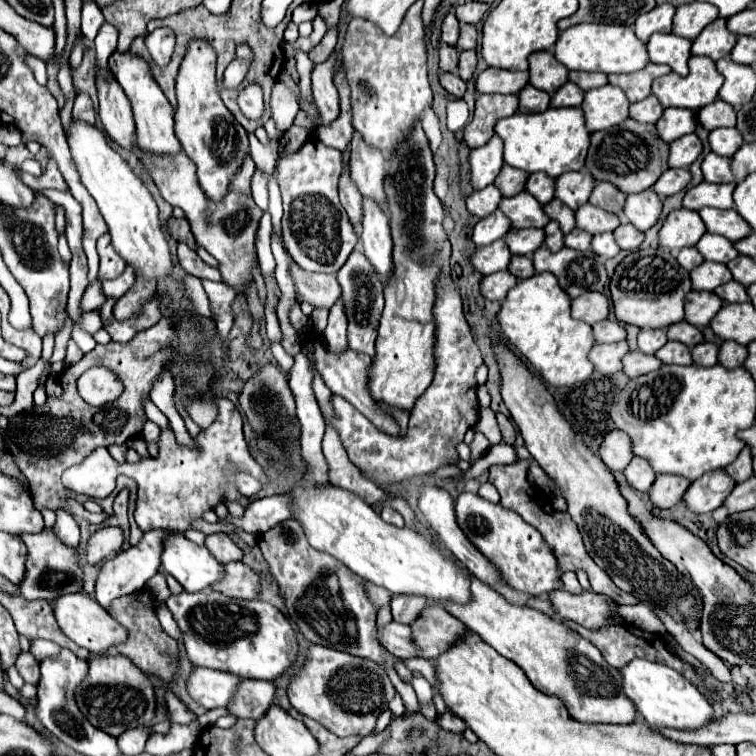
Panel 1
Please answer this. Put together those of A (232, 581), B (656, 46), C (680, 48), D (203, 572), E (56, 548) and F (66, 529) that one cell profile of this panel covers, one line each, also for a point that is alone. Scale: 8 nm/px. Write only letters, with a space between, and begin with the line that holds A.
A
B C
D
E
F

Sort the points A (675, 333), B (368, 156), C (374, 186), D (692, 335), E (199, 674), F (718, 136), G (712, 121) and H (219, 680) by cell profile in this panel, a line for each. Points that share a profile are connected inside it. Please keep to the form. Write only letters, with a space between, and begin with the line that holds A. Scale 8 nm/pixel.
A D
B C
E H
F
G

